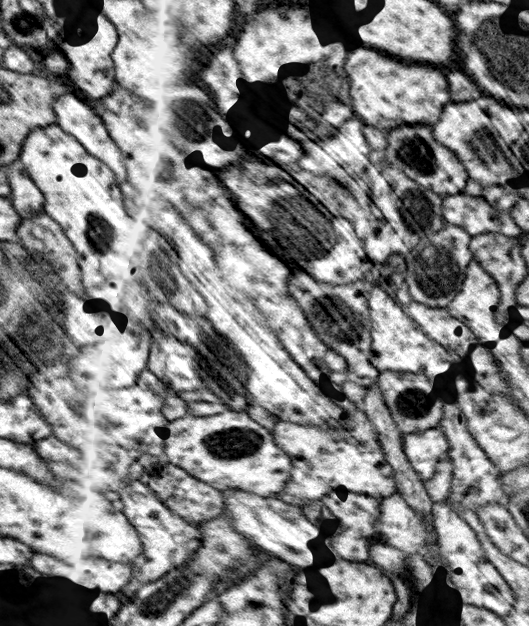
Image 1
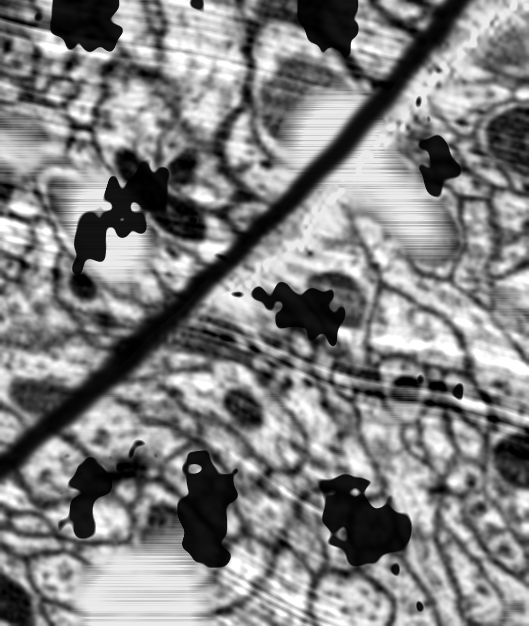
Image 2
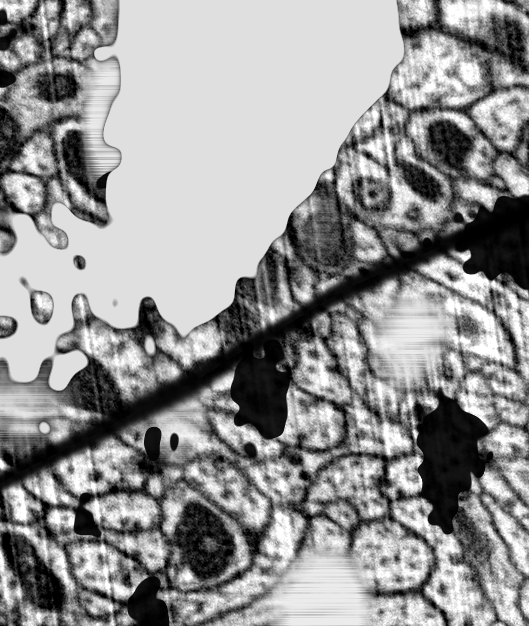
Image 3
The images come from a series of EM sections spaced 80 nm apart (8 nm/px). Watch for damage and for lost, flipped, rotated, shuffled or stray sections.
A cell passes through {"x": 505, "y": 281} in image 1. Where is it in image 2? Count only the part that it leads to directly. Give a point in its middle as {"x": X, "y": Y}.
{"x": 470, "y": 272}

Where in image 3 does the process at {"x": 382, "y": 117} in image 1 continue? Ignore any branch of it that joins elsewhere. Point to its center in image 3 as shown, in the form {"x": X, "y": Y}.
{"x": 432, "y": 69}

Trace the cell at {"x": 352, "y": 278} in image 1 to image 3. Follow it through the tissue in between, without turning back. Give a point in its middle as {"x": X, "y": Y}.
{"x": 369, "y": 246}

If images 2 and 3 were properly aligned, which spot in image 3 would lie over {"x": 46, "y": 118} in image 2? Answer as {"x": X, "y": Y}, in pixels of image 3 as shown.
{"x": 68, "y": 71}

